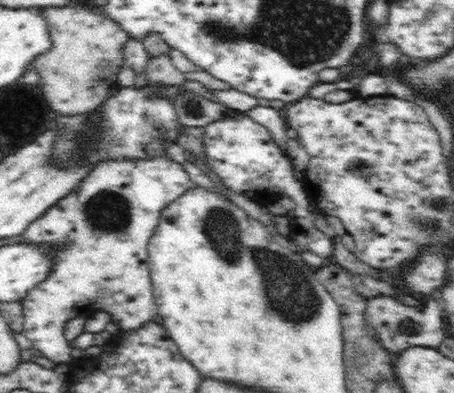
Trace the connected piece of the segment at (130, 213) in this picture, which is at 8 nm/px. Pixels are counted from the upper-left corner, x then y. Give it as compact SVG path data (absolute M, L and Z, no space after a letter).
M146 157L145 160L109 160L109 162L99 162L88 175L84 176L83 182L71 194L67 194L64 198L61 198L55 206L52 206L40 218L32 220L28 224L28 227L20 235L17 235L17 244L36 246L36 248L39 248L39 246L52 246L52 251L50 252L50 262L52 263L50 264L47 276L37 286L33 287L31 291L27 292L25 298L20 300L23 313L22 334L31 340L34 348L43 352L44 356L50 358L56 364L73 363L70 357L71 347L64 337L64 326L73 317L90 315L95 311L105 311L110 314L110 322L113 322L116 326L115 337L127 332L133 332L134 329L141 328L143 324L147 324L149 321L158 321L158 306L154 299L148 267L148 242L152 238L152 234L156 231L160 212L164 208L167 208L179 195L183 195L193 184L195 183L181 164L169 158Z

